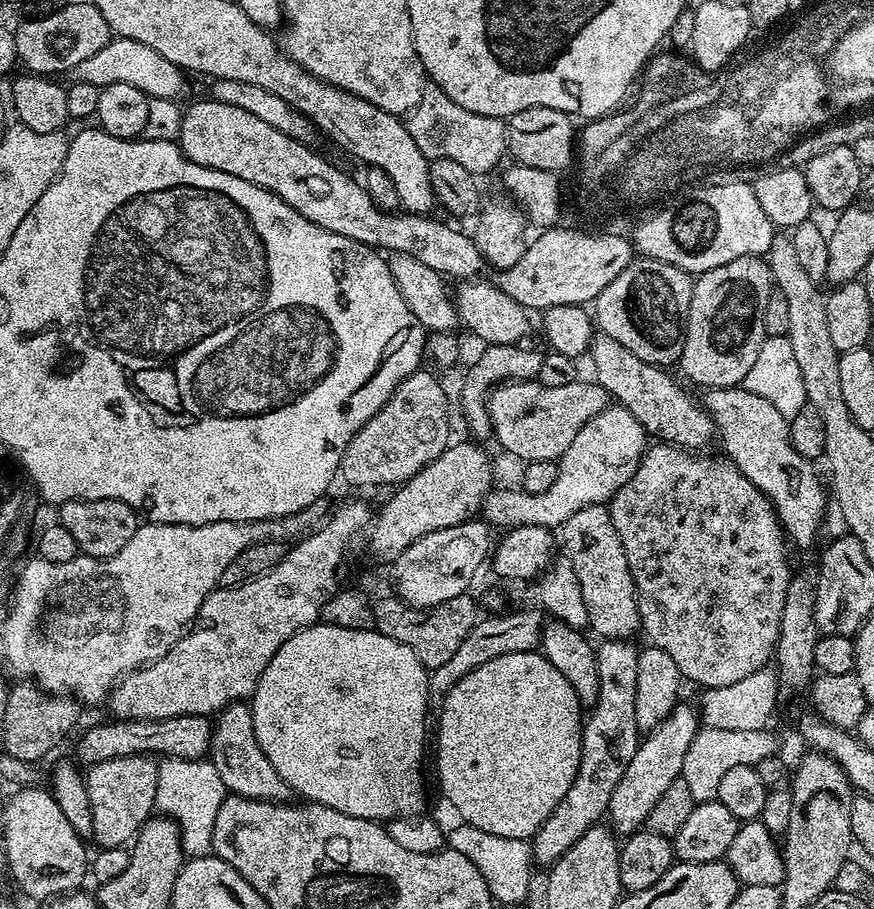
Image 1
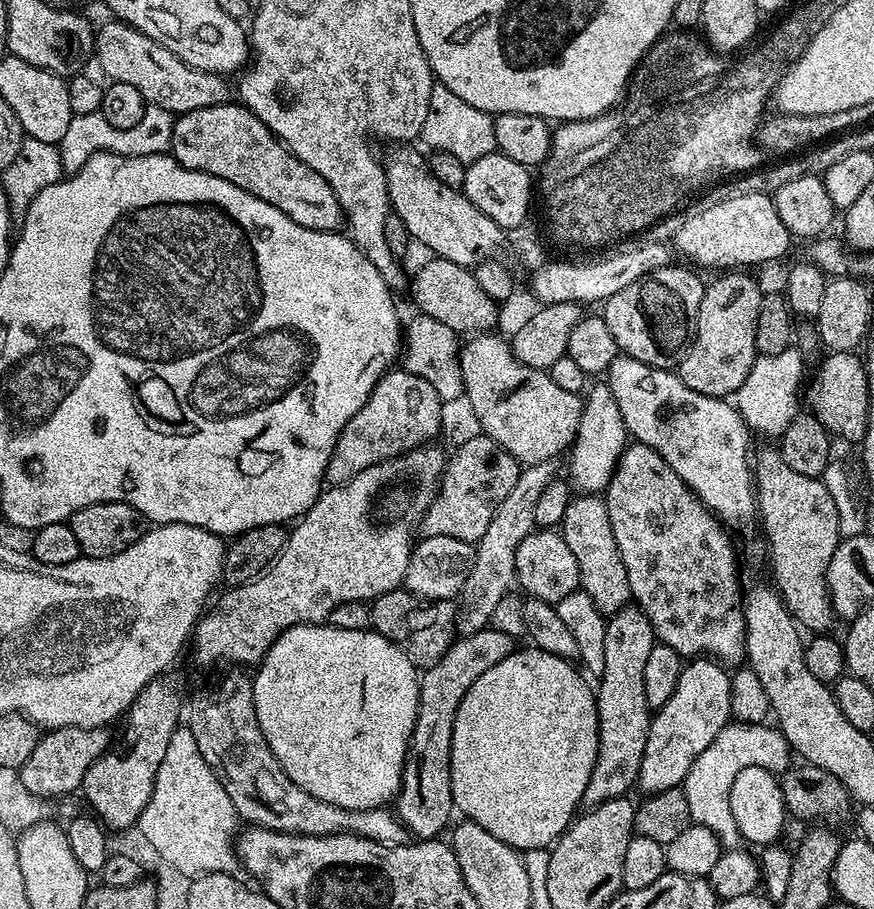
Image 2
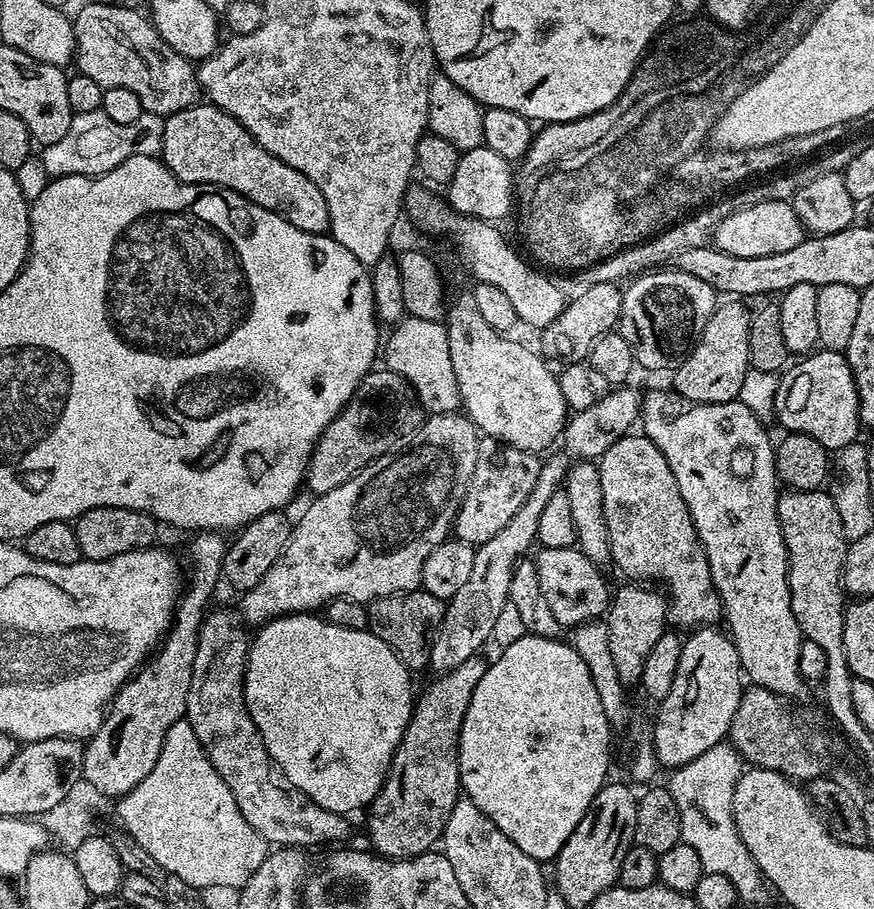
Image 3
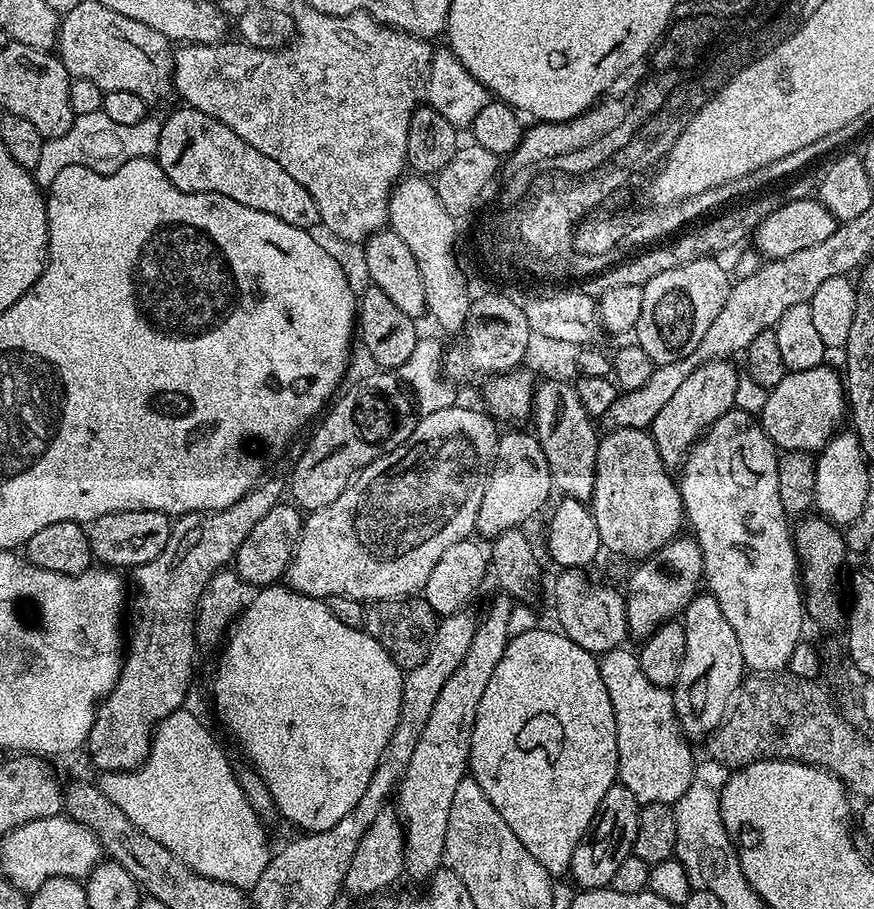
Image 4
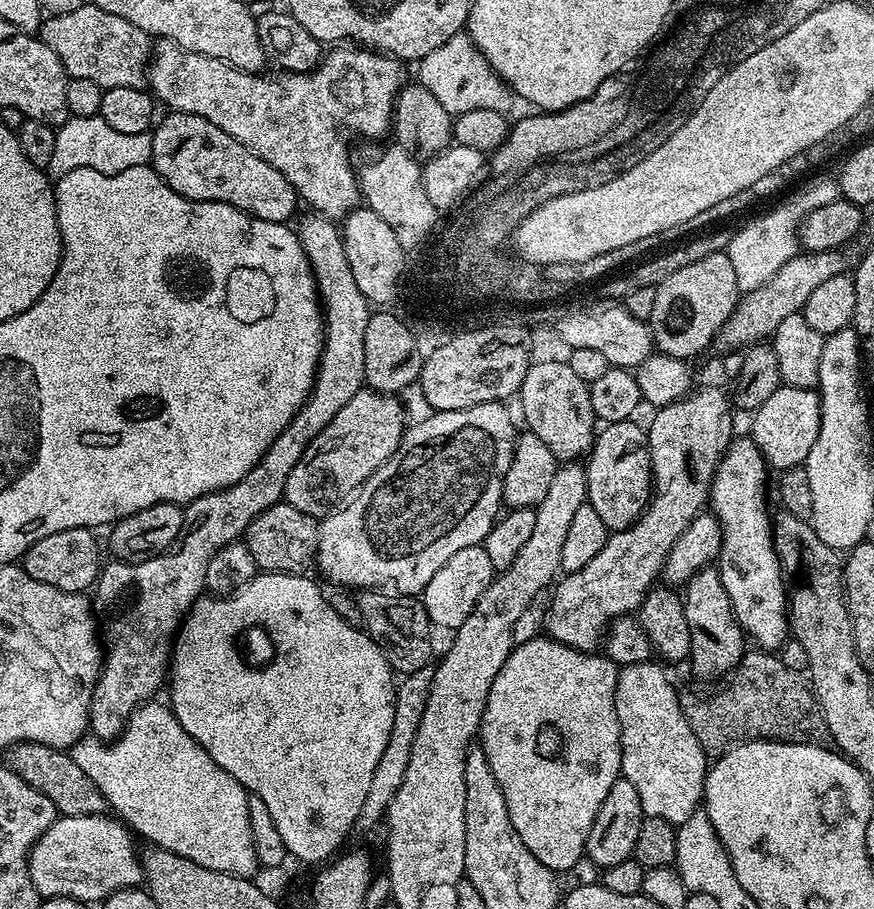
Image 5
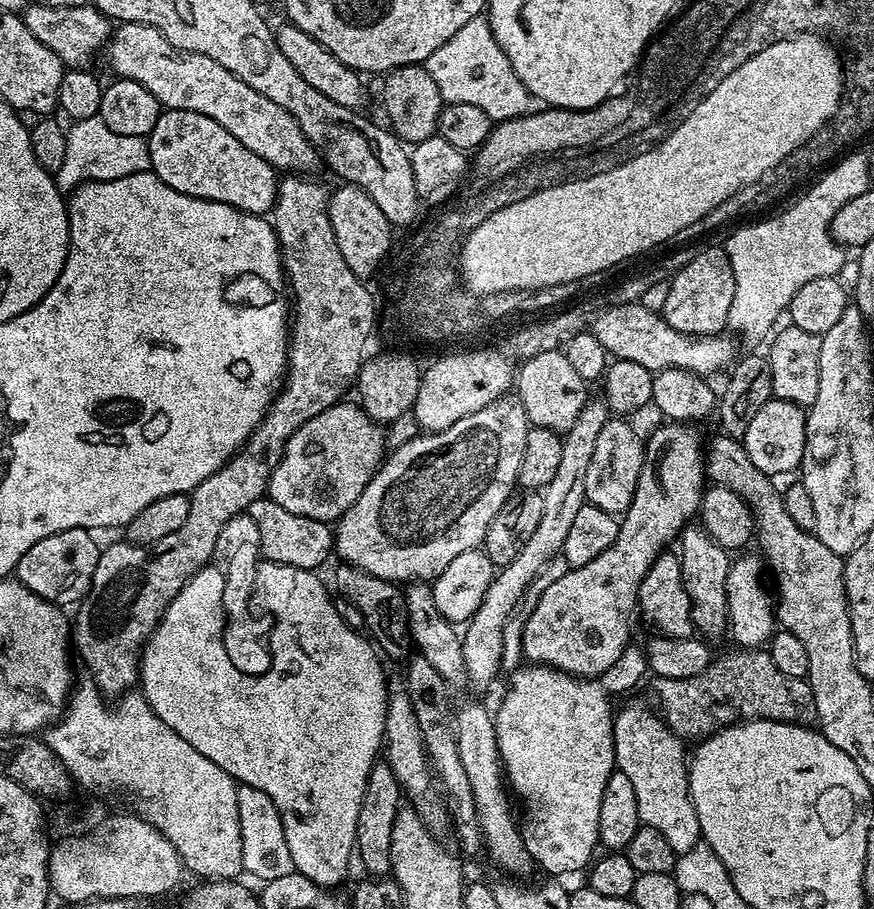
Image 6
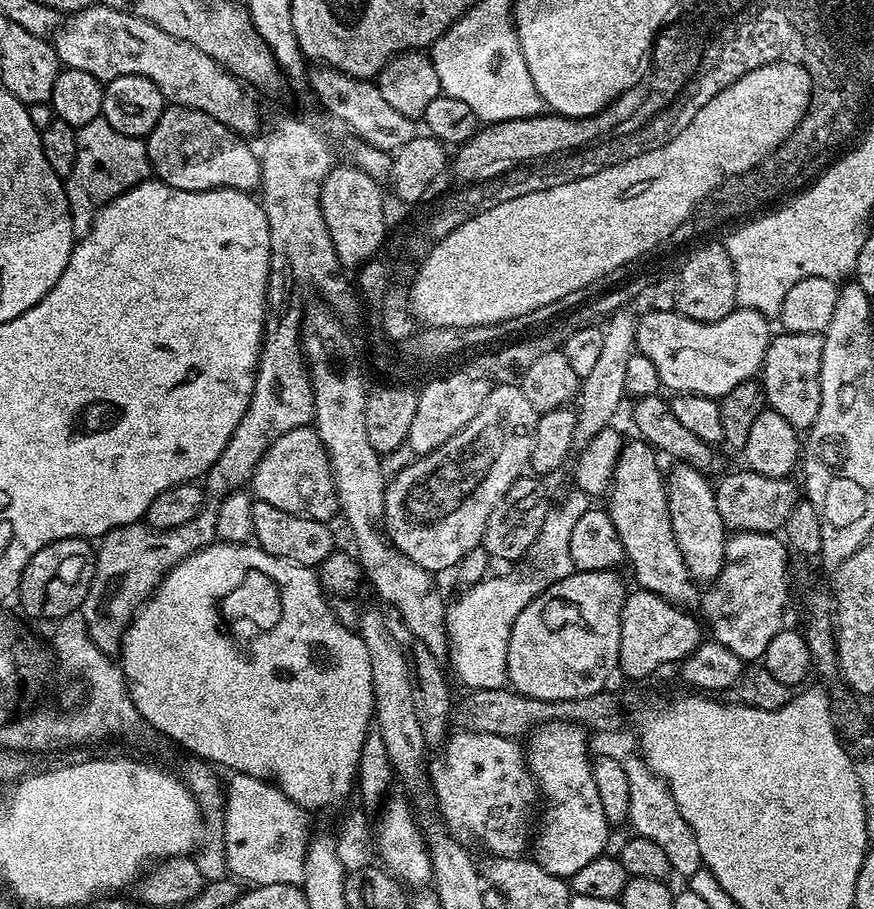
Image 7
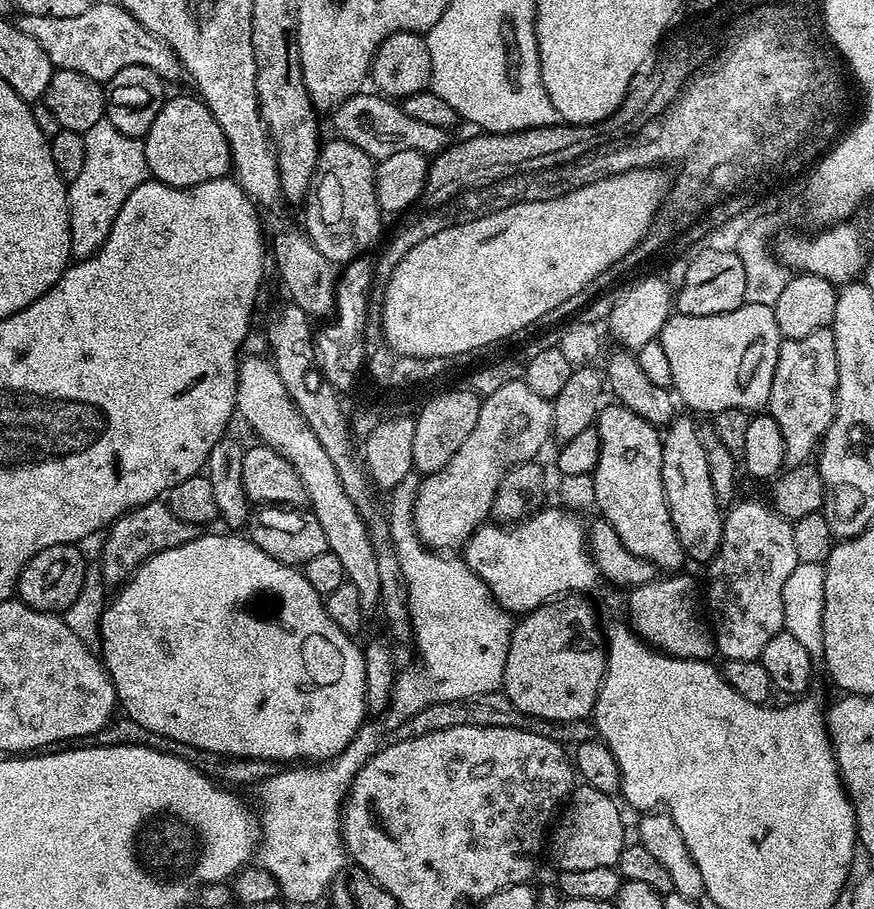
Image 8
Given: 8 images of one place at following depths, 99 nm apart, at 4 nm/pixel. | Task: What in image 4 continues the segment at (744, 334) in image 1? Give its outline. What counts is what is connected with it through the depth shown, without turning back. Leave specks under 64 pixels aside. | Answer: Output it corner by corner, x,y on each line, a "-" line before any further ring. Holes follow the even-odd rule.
725,358
700,364
698,370
694,370
694,374
690,374
690,378
678,386
674,398
670,398
670,402
658,410
658,418
654,418
650,431
664,464
683,465
689,448
707,432
709,426
718,422
722,414
733,411
734,390
738,390
741,373
732,363
731,359

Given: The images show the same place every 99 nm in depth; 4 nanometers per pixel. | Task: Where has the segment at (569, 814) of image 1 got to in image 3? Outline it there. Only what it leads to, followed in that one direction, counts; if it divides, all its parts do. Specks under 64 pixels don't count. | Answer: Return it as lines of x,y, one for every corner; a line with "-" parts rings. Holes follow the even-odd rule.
624,582
624,585
617,592
615,589
610,596
610,603
606,613
606,623
610,634
610,654
614,657
614,670
618,670
618,674
625,686
635,685
639,681
642,666
646,666
646,658
650,655
650,650
654,650
654,642
658,642
658,638
664,636
670,624
668,601
665,593
660,590
655,592
652,588
655,587
645,586
640,582

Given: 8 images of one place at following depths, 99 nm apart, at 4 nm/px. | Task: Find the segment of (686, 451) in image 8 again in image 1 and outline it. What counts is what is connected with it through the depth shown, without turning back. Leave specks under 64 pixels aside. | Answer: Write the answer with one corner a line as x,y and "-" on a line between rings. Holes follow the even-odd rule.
677,703
675,710
641,739
634,758
630,758
630,766
626,766
626,774
622,774
622,782
618,782
614,789
606,820
617,837
627,838
633,832
641,831
647,825
650,810
654,810
654,802
662,798
670,782
681,779
680,771
688,744
702,727
697,709
684,703

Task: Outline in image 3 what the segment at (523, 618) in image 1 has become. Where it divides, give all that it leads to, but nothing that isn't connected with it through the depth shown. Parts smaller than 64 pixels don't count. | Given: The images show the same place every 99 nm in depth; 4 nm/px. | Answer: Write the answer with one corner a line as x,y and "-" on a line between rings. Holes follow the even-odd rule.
477,654
466,658
466,662
462,662
462,666
454,666
454,670
443,673
439,678
436,678
436,681
421,696
419,693
412,709
410,722
402,734
402,742
398,742
398,750
394,754
391,766
388,767
388,776
384,779
384,785
380,788
380,793
372,799
366,812
366,815
368,815
368,840
372,843
369,845
371,851
375,852
376,855
385,856
387,860
409,860
415,856
421,856
423,852
433,851
437,847
438,841
443,837
446,818
450,818
450,810
454,810
454,806
462,799
462,789
460,787
460,727
464,721
464,711
468,709
468,703
474,694
474,686
478,686
486,667
486,660
483,660
482,657
483,655

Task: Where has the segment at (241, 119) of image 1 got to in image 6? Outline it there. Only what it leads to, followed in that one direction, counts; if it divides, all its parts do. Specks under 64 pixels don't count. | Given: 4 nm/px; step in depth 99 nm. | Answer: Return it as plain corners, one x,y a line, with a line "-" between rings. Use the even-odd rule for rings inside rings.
169,108
161,111
158,122
154,122
154,130
146,139
150,150
151,171
162,178
166,186
187,196
229,204
255,216
271,213
280,185
277,169
266,162
266,158
258,158
254,150
246,150
246,146
242,146
242,142
238,142
230,130
222,130
214,118
206,118
206,114
194,114
194,110

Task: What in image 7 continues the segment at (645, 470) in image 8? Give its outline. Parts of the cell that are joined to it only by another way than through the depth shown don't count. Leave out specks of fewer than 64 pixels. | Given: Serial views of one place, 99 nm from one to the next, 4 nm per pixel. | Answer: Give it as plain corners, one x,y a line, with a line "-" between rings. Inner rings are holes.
632,438
625,443
612,475
612,487
606,493
606,511
614,522
614,530
618,530
618,538
622,538
627,563
632,563
639,587
645,592
658,594
658,598
674,606
696,610
700,607
702,592
686,570
686,562
682,562
678,542
674,542
666,480
656,459
656,449
646,441

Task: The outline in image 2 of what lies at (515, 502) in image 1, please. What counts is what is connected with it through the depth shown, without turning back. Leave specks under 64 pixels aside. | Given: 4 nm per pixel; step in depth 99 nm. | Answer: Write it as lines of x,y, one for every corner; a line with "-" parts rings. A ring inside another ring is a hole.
600,382
591,388
592,385
583,397
582,418
578,422
576,438
567,457
569,458
567,479
571,487
580,494
600,494
607,489
616,463
620,461
620,455
630,443
622,410
618,410
618,402
614,402
614,394
609,390
607,383

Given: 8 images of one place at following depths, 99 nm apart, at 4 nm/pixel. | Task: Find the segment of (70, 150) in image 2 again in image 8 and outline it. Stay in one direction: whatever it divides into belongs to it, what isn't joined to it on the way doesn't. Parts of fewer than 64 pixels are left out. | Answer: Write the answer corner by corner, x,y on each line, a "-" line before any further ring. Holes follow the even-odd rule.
107,118
90,126
83,137
86,162
78,178
67,185
72,255
76,260
85,260
102,247
126,198
130,198
130,194
134,194
134,190
138,190
138,186
142,186
150,176
143,143
137,137
122,134
122,130
114,130

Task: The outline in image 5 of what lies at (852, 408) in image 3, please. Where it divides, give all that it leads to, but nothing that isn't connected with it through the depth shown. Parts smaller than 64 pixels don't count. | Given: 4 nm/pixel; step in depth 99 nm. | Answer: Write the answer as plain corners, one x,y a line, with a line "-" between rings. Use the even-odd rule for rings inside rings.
785,384
774,390
774,394
770,394
770,398
766,398
766,402
762,402
762,406
751,413
750,420
750,439
756,443
756,448
769,469
801,467
813,449
818,437
819,423
822,422
820,393
816,388
799,388

